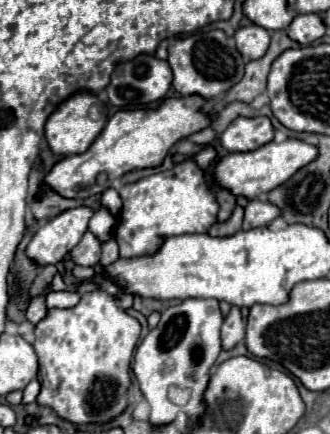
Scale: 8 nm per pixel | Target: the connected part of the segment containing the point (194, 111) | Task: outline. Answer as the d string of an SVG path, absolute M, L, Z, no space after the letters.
M183 96L165 98L153 108L119 110L109 118L107 126L87 152L57 162L45 180L55 188L55 192L63 192L67 198L89 198L105 192L115 178L121 178L135 168L159 166L175 142L209 126L211 118L201 110L203 104L205 100L201 96Z

